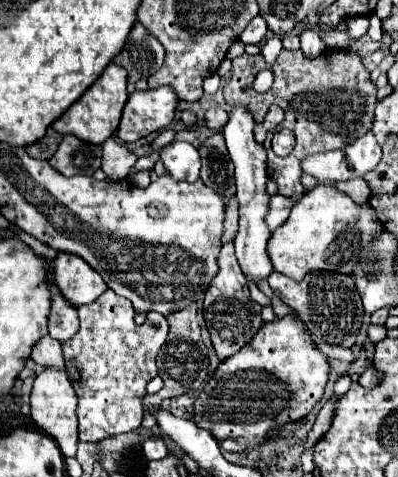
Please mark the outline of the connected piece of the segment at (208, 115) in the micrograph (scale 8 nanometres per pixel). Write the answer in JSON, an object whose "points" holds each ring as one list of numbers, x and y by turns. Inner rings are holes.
{"points":[[211,108,205,112,205,126,209,130,217,130,223,128,227,124,227,110,223,108]]}

